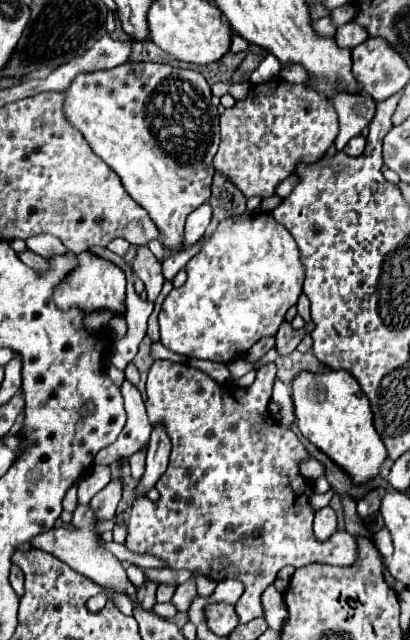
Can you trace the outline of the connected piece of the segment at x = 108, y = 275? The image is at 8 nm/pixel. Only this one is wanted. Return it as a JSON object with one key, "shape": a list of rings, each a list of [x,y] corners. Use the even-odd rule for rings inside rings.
{"shape":[[[83,252],[79,256],[79,266],[69,274],[69,280],[65,280],[57,288],[55,302],[61,310],[67,310],[71,306],[79,306],[85,312],[101,310],[101,308],[125,312],[125,274],[113,262],[99,258],[91,252]]]}

